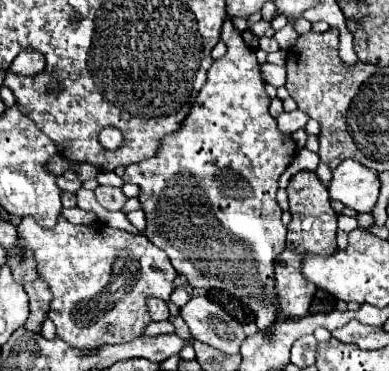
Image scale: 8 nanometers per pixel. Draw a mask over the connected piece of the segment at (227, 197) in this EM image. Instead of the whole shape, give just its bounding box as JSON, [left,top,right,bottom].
[124,19,296,329]

